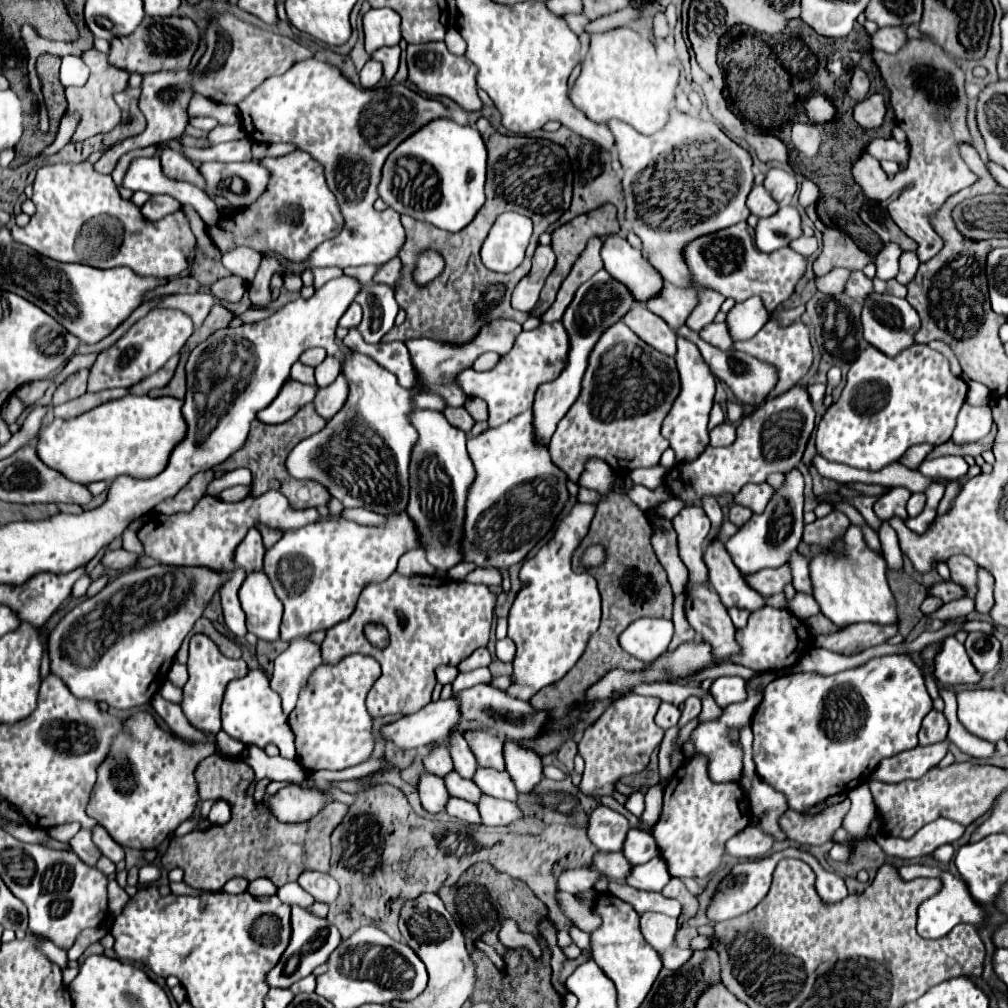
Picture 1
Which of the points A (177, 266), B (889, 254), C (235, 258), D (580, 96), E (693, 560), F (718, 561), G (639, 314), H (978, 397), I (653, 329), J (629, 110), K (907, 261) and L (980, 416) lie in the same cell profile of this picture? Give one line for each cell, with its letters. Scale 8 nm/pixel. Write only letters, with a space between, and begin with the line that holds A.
A
B
C
D J
E
F
G I
H
K
L

